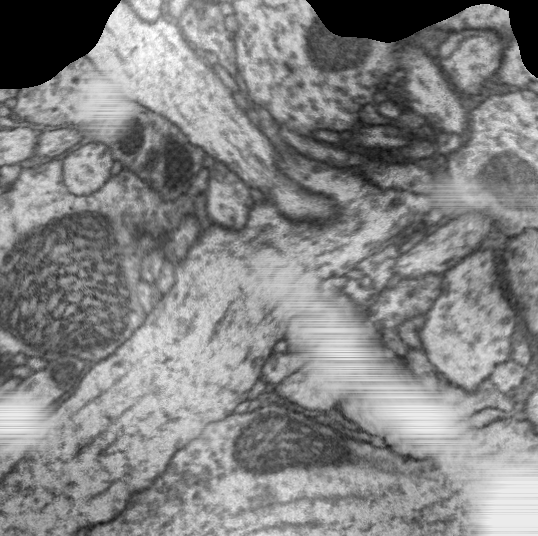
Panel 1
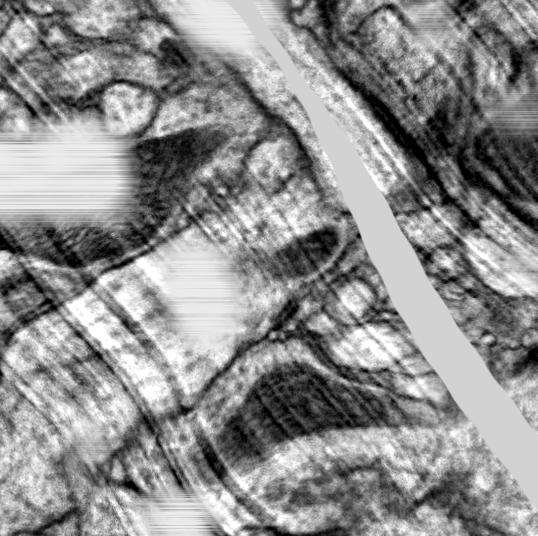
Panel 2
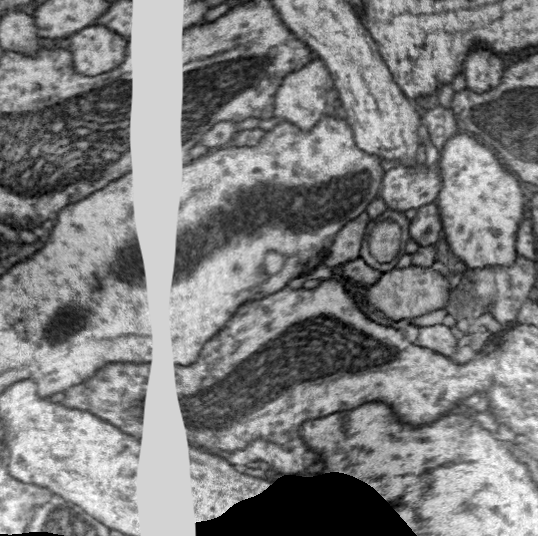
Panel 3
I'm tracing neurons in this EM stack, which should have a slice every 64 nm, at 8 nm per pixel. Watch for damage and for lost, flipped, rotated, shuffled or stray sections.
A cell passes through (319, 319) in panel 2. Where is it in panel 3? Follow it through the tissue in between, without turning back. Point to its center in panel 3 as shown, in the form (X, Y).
(361, 272)

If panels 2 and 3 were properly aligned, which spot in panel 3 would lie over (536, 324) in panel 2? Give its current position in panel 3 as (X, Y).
(492, 309)

